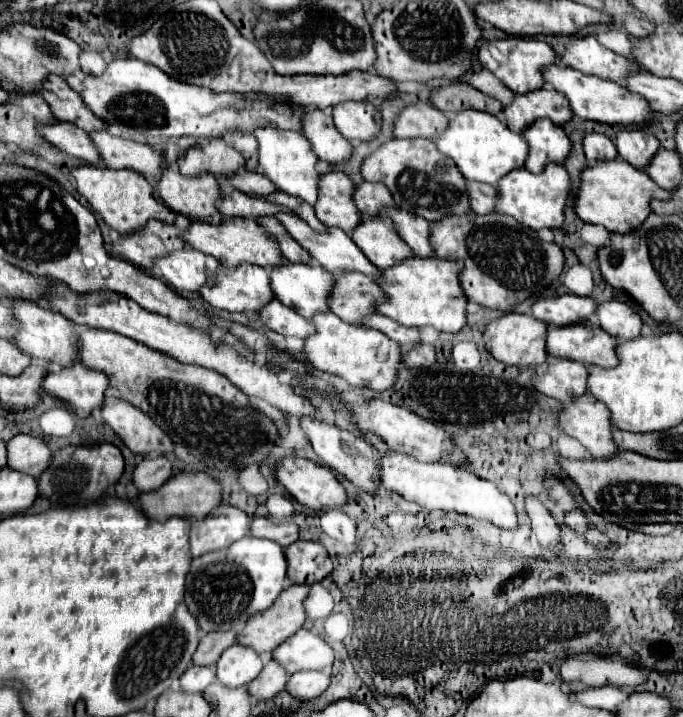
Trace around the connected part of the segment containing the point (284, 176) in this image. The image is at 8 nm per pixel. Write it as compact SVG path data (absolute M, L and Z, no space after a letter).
M263 126L253 132L259 144L259 170L275 184L277 190L287 192L291 196L299 196L301 200L315 204L317 200L317 182L319 172L315 170L317 156L311 152L307 138L293 130L281 130L277 126Z

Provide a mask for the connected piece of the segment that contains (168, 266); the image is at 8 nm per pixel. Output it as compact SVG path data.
M189 246L159 256L153 262L153 270L175 290L197 290L199 284L203 284L205 280L205 270L221 268L215 258Z

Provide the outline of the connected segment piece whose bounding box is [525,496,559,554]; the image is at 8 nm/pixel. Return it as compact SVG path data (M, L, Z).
M527 498L525 500L525 510L531 518L531 526L533 526L533 532L537 534L537 538L541 540L541 544L545 548L549 548L553 554L559 554L559 542L557 542L557 534L559 534L559 528L555 524L555 520L549 516L547 508L541 506L541 502L537 498Z

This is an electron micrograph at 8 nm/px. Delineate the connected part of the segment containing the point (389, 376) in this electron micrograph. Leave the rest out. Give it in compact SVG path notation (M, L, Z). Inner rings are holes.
M331 310L317 312L313 316L313 326L315 334L307 336L301 350L301 354L313 368L327 374L337 374L351 386L369 386L379 392L395 384L397 368L401 364L401 350L399 344L389 340L383 332L375 332L373 328L365 328L359 324L347 324Z

